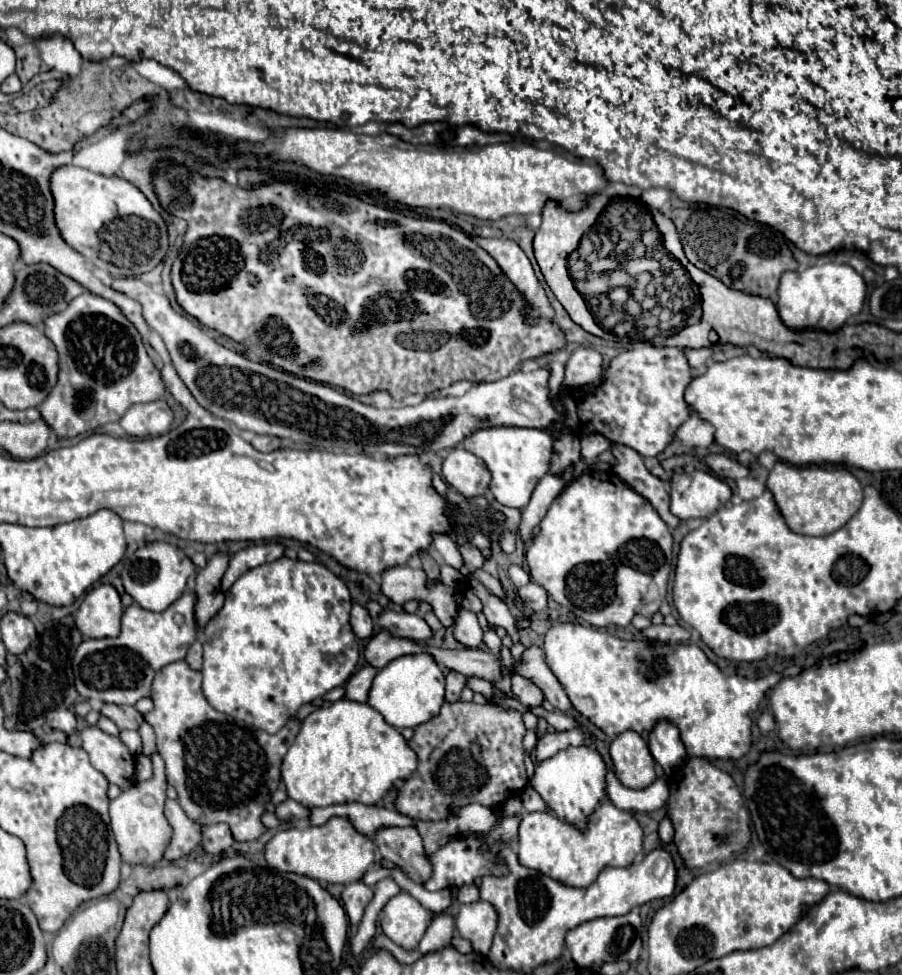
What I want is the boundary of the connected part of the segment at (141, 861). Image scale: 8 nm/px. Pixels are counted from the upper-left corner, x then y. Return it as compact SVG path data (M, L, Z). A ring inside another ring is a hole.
M154 753L150 759L154 767L152 779L134 783L130 789L122 791L120 797L110 801L112 831L118 843L118 851L122 855L122 863L128 863L128 865L156 865L162 859L172 839L172 827L164 817L164 801L166 801L164 761L158 753Z

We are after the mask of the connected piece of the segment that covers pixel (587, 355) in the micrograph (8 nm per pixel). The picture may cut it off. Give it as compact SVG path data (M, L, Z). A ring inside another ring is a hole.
M576 349L570 359L566 361L566 377L562 383L562 389L566 387L582 387L582 385L598 385L598 381L602 379L602 357L600 353L596 353L594 349Z

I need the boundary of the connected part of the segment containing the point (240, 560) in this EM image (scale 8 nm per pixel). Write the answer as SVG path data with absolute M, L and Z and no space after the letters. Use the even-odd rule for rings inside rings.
M268 543L268 545L254 545L254 547L248 547L248 549L242 549L238 551L230 563L228 563L228 569L222 577L222 591L226 593L232 583L244 575L246 571L258 567L258 565L264 565L264 563L272 563L276 559L280 559L284 553L284 547L280 543Z

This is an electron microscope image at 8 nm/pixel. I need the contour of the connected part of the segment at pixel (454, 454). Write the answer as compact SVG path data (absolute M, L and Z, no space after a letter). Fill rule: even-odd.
M456 447L448 453L442 463L442 477L466 497L482 495L490 483L490 471L484 461L464 447Z

